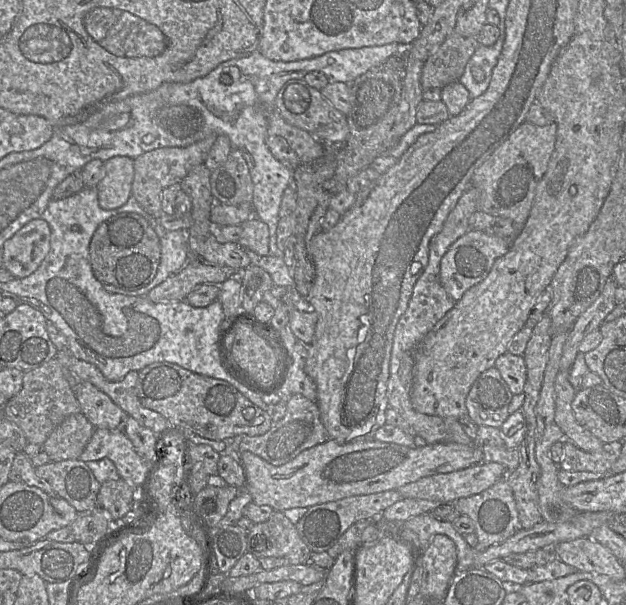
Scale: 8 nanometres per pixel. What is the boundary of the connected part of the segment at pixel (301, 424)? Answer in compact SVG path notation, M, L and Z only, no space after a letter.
M301 394L286 398L286 413L278 422L261 436L243 436L239 453L249 451L274 466L280 466L295 458L302 451L330 439L322 424L316 401L311 401Z

